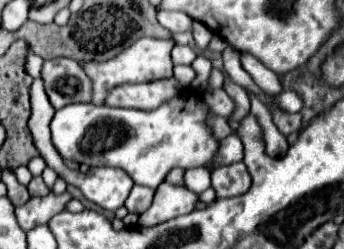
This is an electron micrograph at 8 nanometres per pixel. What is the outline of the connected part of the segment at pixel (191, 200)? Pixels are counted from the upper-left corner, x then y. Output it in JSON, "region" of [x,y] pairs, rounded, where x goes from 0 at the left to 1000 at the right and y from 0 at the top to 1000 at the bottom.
{"region":[[[471,731],[453,755],[448,803],[424,851],[407,859],[401,900],[407,908],[453,908],[483,884],[500,884],[512,867],[547,859],[564,843],[564,819],[576,811],[576,779],[535,747],[506,747],[488,731]]]}

